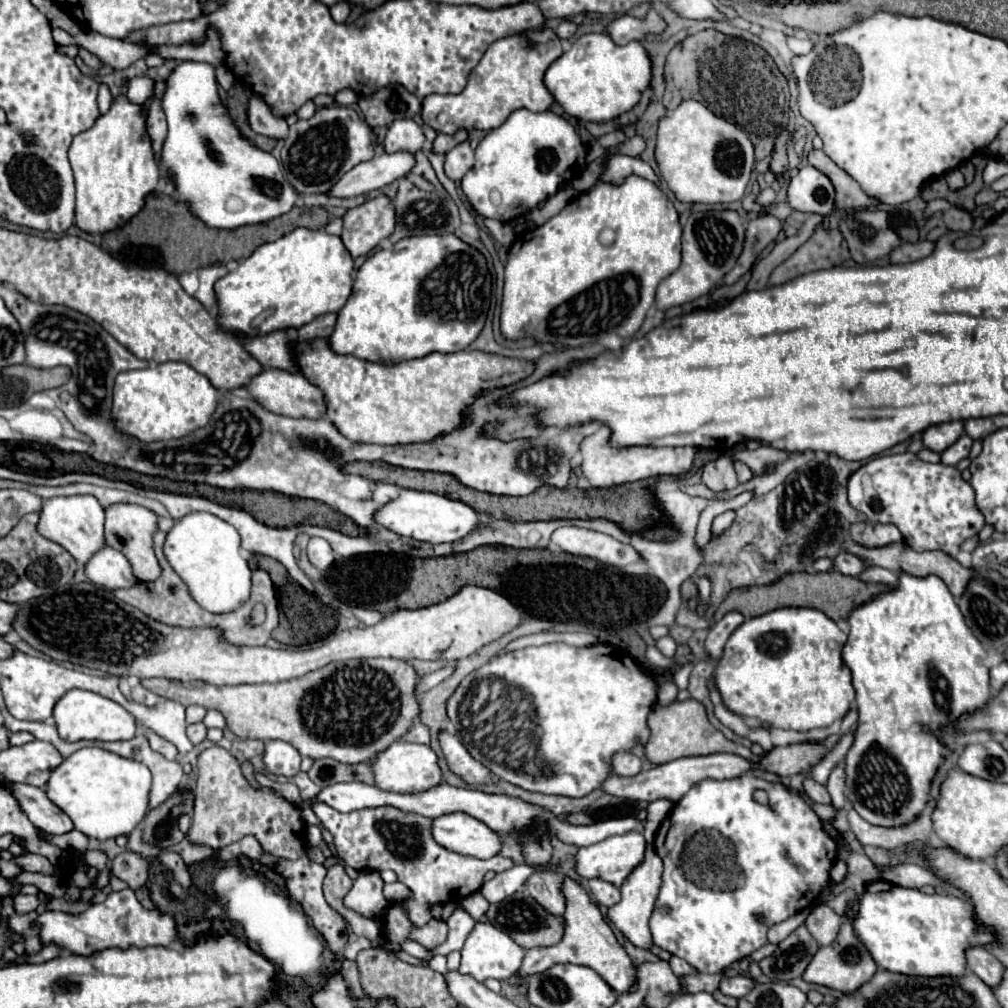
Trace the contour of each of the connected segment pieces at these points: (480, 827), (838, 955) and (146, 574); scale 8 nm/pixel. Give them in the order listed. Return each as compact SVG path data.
M446 813L432 819L432 837L438 845L472 857L494 857L500 853L500 837L468 813Z
M844 921L838 929L836 939L830 945L820 947L816 951L816 955L808 963L802 979L808 983L816 983L816 985L826 985L840 993L852 993L854 989L858 989L858 985L864 985L866 981L870 981L870 977L874 973L876 973L874 959L870 957L868 949L862 945L862 941L858 941L852 925L848 921Z
M128 503L108 505L104 513L106 513L104 521L106 545L120 551L130 561L132 573L138 577L138 581L154 581L160 575L160 565L152 549L152 535L158 531L156 515L142 505L128 505Z

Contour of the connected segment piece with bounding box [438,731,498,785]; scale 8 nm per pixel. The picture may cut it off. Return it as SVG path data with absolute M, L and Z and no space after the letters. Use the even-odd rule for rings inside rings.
M440 731L438 741L440 741L444 759L450 767L450 771L456 773L458 777L462 777L466 783L470 783L470 785L498 783L498 779L482 763L478 763L478 761L474 761L474 757L470 757L468 749L458 741L456 735L452 735L450 731Z

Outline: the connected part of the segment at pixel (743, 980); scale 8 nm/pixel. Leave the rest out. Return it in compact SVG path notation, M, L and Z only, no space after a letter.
M736 975L736 977L722 977L720 981L720 991L724 995L730 995L730 997L744 997L750 989L754 987L754 979L748 977L748 975Z

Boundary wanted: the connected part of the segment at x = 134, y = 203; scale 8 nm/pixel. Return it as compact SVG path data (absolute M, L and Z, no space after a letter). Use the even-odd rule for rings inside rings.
M126 93L114 97L108 113L74 137L68 161L76 179L76 225L92 235L122 227L142 209L142 197L160 181L160 167L146 131L146 105L132 103Z

